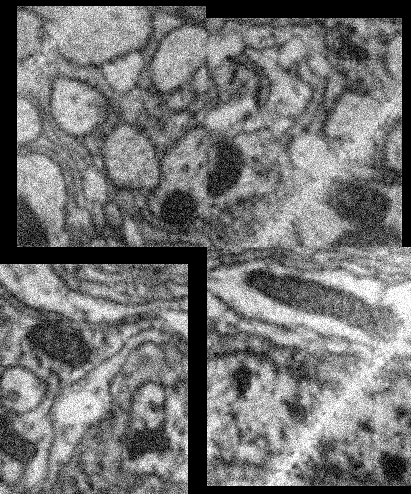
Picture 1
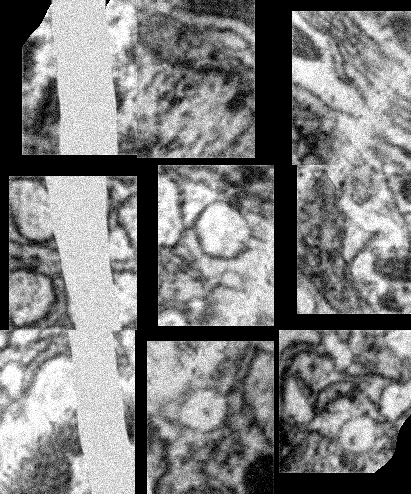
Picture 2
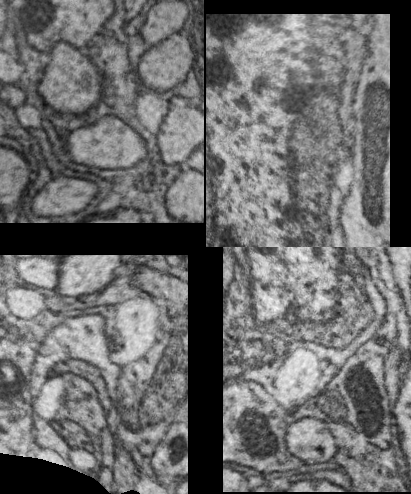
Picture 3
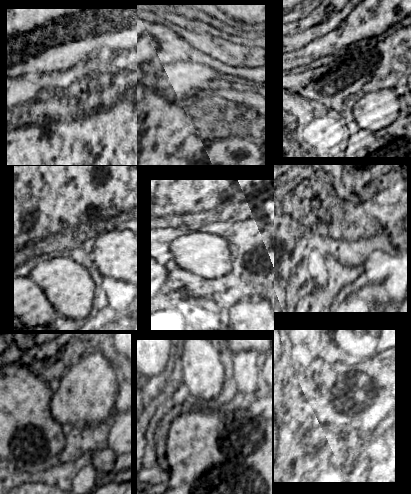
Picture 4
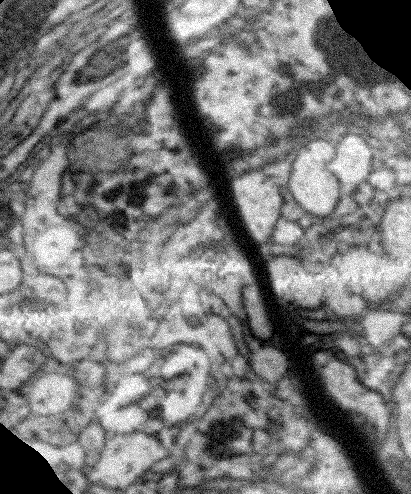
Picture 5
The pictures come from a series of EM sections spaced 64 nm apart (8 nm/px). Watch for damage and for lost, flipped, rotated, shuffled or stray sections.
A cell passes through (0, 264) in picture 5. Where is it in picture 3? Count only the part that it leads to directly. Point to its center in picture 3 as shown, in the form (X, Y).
(309, 439)

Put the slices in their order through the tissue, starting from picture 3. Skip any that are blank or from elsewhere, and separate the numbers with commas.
3, 2, 1, 4, 5

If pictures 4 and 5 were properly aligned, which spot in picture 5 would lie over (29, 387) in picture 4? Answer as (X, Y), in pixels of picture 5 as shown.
(397, 231)

